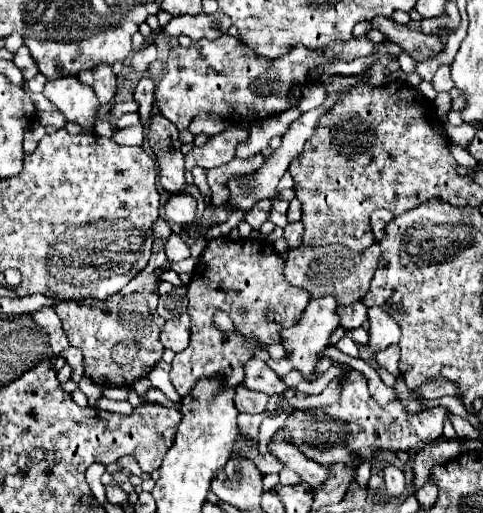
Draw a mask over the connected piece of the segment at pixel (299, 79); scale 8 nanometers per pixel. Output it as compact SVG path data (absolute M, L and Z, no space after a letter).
M222 35L218 39L198 39L190 47L170 49L164 77L156 85L156 103L164 117L168 117L178 131L188 129L198 113L224 115L232 121L262 121L298 105L306 85L306 73L318 65L326 67L334 59L324 57L322 51L312 51L296 45L284 57L262 57L252 53L236 37Z

